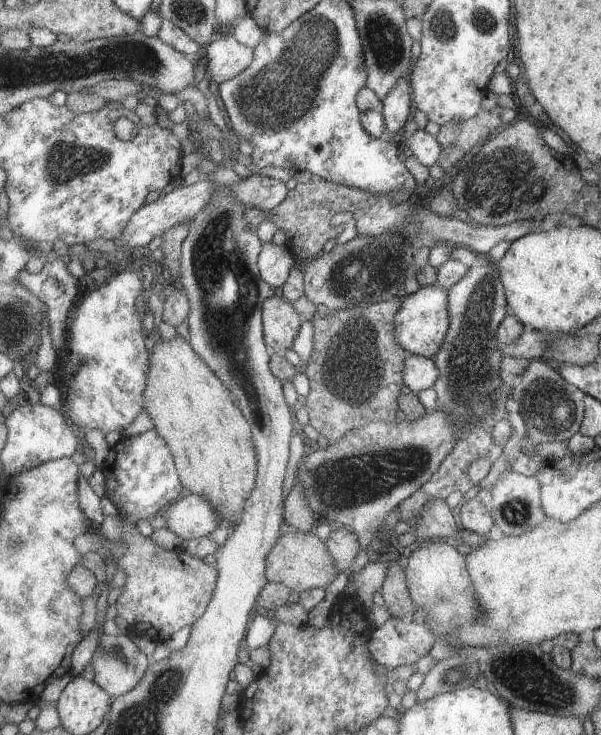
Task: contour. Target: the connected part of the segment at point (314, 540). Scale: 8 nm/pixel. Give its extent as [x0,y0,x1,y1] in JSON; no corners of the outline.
[267,532,341,594]

